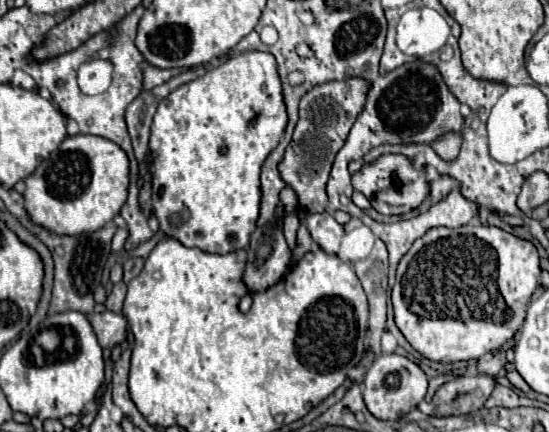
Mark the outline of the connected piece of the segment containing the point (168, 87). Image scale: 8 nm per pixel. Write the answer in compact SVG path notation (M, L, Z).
M202 64L198 68L190 68L182 74L178 74L176 78L168 80L162 86L156 86L152 90L144 90L128 108L126 108L126 124L128 124L128 132L132 138L132 146L134 146L134 154L140 162L140 174L144 176L144 154L148 150L148 140L150 140L150 126L152 126L152 118L156 114L156 108L160 104L162 98L166 98L174 88L178 88L184 82L190 82L202 74L206 74L206 70L212 68L212 64Z

